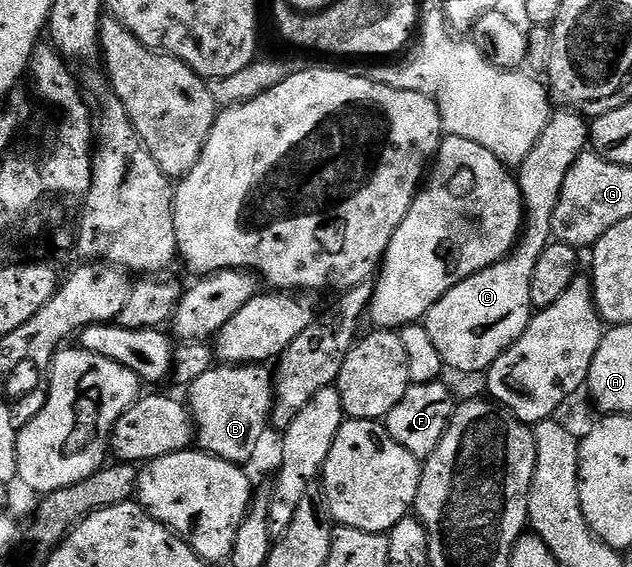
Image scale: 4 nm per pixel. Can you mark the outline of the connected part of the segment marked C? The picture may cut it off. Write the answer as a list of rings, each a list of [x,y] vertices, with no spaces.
[[[571,111],[553,112],[552,118],[546,123],[546,131],[542,131],[542,135],[538,135],[538,143],[534,143],[534,151],[530,151],[530,155],[526,155],[526,159],[518,167],[520,196],[524,198],[524,211],[527,217],[515,249],[488,269],[457,280],[449,288],[448,293],[442,295],[442,299],[438,299],[434,307],[430,307],[428,316],[422,323],[426,331],[430,331],[430,339],[434,347],[438,347],[438,355],[442,355],[444,364],[449,370],[483,374],[524,334],[526,327],[532,322],[534,310],[530,303],[530,275],[534,275],[534,263],[538,263],[538,255],[542,255],[544,248],[553,240],[552,212],[554,207],[558,207],[562,183],[566,183],[564,169],[574,167],[574,163],[585,153],[589,145],[590,125],[581,114]]]

